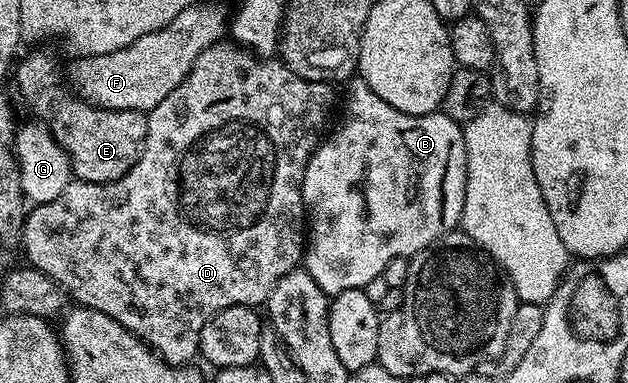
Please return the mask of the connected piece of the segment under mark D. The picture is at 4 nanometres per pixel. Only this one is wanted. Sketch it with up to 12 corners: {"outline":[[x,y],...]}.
{"outline":[[200,52],[25,261],[170,366],[304,258],[331,83]]}

